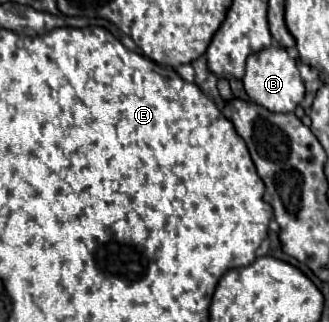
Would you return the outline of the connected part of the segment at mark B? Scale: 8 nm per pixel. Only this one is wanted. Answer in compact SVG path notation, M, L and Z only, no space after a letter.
M269 46L263 48L247 58L247 70L243 76L243 86L247 96L261 104L263 108L271 112L293 112L295 106L303 100L305 96L305 84L299 76L297 62L289 58L287 50L283 46Z

